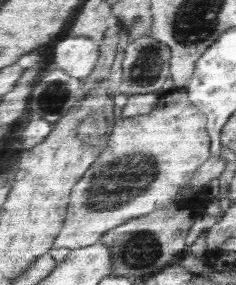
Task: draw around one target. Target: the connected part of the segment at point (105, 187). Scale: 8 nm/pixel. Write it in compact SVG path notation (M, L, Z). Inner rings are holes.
M185 88L179 91L178 103L160 103L148 115L138 115L132 119L116 121L104 153L100 154L96 163L84 173L73 188L64 227L62 227L60 235L56 237L54 246L73 250L94 245L103 234L117 225L172 206L189 209L193 211L194 215L202 214L206 204L213 199L207 191L202 190L190 195L183 195L184 193L180 193L180 191L182 191L182 185L188 183L192 173L208 161L210 137L206 133L206 117L188 101L188 94L184 93Z

